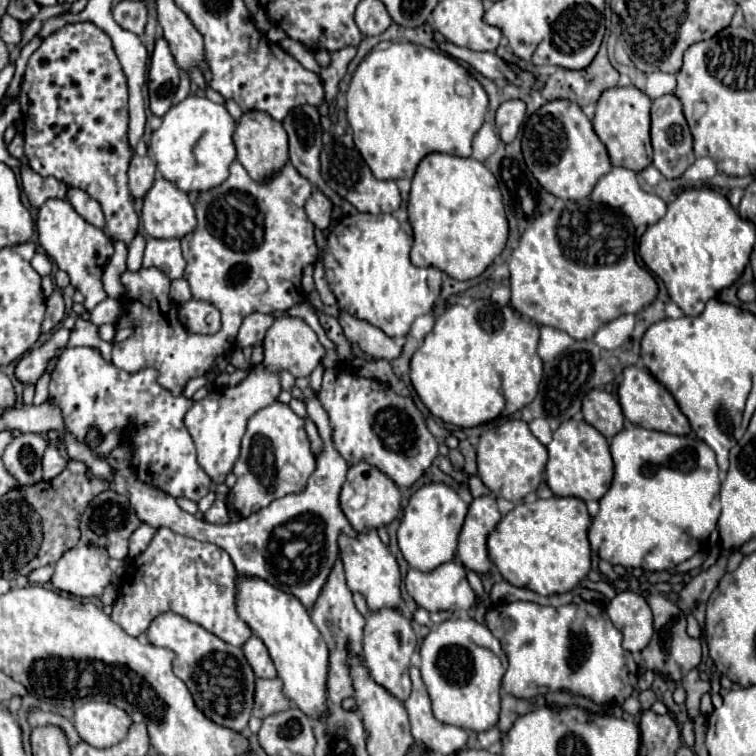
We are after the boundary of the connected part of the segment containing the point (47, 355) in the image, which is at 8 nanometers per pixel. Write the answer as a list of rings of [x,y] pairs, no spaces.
[[[57,327],[51,337],[37,349],[31,349],[31,353],[23,355],[17,363],[15,375],[21,383],[37,383],[37,379],[41,377],[41,373],[45,371],[47,361],[59,353],[59,349],[67,343],[69,339],[69,331],[65,327]]]

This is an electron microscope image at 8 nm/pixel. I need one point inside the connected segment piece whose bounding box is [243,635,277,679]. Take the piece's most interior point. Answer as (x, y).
(256, 653)

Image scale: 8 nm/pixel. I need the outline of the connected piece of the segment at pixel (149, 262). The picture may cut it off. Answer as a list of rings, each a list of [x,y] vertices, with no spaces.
[[[147,239],[143,267],[157,267],[169,279],[179,279],[185,273],[185,265],[179,239]]]

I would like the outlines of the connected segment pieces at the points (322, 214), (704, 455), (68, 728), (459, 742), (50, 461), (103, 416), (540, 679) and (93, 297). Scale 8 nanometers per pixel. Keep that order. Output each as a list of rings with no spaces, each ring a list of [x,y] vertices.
[[[315,189],[315,191],[311,193],[311,197],[307,199],[307,203],[305,203],[305,213],[307,213],[309,221],[311,221],[317,229],[325,231],[325,229],[329,227],[329,221],[331,221],[331,211],[333,211],[331,201],[329,201],[319,189]]]
[[[627,423],[625,429],[619,431],[611,439],[609,449],[611,449],[611,457],[613,457],[613,463],[615,463],[615,475],[613,475],[609,491],[599,499],[599,513],[593,517],[591,527],[589,527],[591,549],[599,555],[599,559],[609,561],[611,565],[639,567],[639,569],[645,569],[645,571],[669,571],[669,569],[675,569],[679,563],[683,563],[689,557],[693,557],[701,549],[701,545],[709,539],[709,535],[715,531],[715,527],[717,527],[717,519],[719,519],[719,513],[721,513],[721,507],[719,507],[719,485],[721,485],[721,479],[719,479],[719,467],[717,467],[717,461],[715,461],[715,453],[697,437],[649,431],[645,427],[631,425],[631,423]]]
[[[35,709],[35,711],[31,711],[31,713],[27,715],[27,721],[29,721],[31,727],[41,727],[41,725],[59,725],[59,727],[67,733],[67,739],[69,739],[69,745],[71,745],[71,747],[77,745],[77,743],[81,741],[79,735],[77,735],[77,731],[75,731],[75,727],[71,725],[71,721],[65,719],[65,717],[61,717],[61,715],[45,713],[45,711]]]
[[[411,667],[411,681],[413,681],[413,691],[405,701],[405,709],[411,721],[411,735],[441,755],[451,755],[461,751],[467,743],[465,729],[455,725],[445,725],[433,717],[431,701],[417,667]]]
[[[49,445],[45,449],[45,455],[43,455],[43,477],[47,481],[57,477],[65,469],[65,465],[67,465],[67,461],[61,457],[59,449],[55,445]]]
[[[73,347],[61,353],[59,363],[51,373],[49,395],[61,407],[67,431],[71,431],[79,441],[85,439],[91,425],[95,425],[103,435],[115,427],[125,429],[123,433],[129,435],[123,443],[131,441],[131,467],[143,483],[151,483],[171,497],[187,497],[195,503],[209,493],[211,479],[197,465],[193,439],[183,425],[183,417],[193,401],[183,395],[175,397],[167,389],[159,387],[155,369],[143,369],[129,375],[127,371],[105,363],[97,349]]]
[[[515,601],[491,607],[485,615],[485,623],[501,641],[501,647],[509,659],[509,667],[503,677],[503,691],[513,697],[529,699],[543,695],[543,691],[547,693],[565,689],[589,697],[595,703],[615,703],[617,699],[627,699],[637,689],[637,663],[633,655],[621,647],[623,635],[617,627],[613,627],[605,607],[597,607],[593,603],[569,603],[555,609],[537,603]]]
[[[49,199],[39,209],[37,233],[39,233],[39,243],[45,249],[45,253],[57,263],[61,271],[69,275],[71,285],[77,291],[81,291],[85,297],[85,309],[91,311],[97,303],[101,303],[107,297],[101,285],[103,267],[107,265],[107,259],[113,255],[113,243],[107,237],[107,233],[89,225],[83,217],[77,215],[71,203],[63,199]]]

